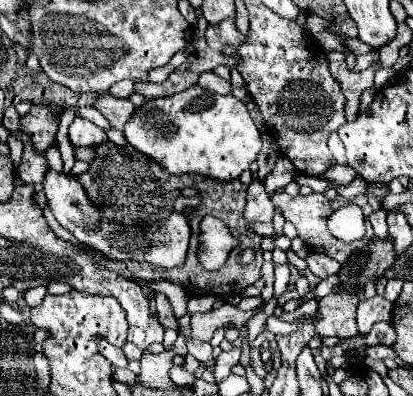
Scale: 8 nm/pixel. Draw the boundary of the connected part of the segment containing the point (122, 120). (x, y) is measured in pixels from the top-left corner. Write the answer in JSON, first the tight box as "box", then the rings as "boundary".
{"box":[94,94,134,132],"boundary":[[[102,94],[102,96],[96,100],[94,108],[98,108],[98,110],[106,116],[106,120],[110,122],[110,126],[116,128],[116,130],[120,130],[120,132],[124,130],[126,122],[130,120],[130,114],[134,112],[134,104],[132,104],[132,102],[112,98],[110,94]]]}

